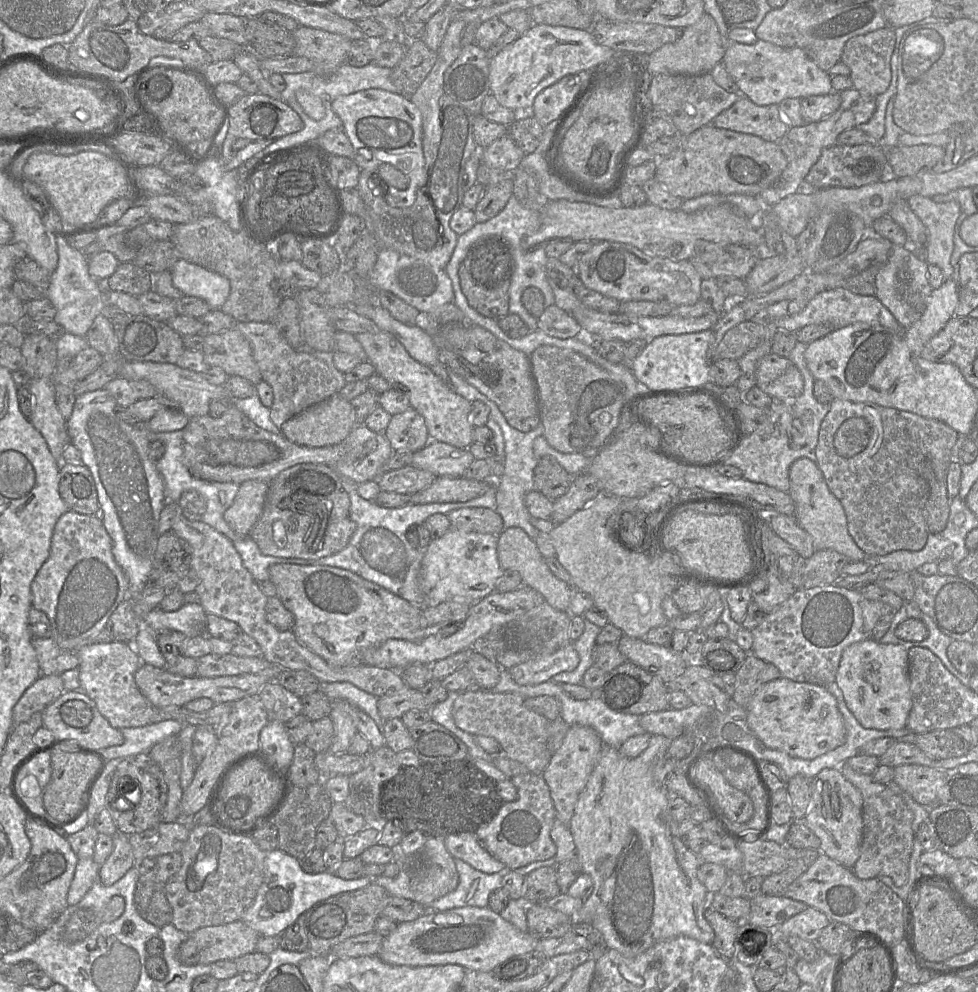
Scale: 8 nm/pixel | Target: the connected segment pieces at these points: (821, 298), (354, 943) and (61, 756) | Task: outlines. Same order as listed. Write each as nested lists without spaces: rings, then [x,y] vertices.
[[[837,288],[821,292],[808,301],[806,307],[795,315],[786,315],[775,320],[766,320],[774,330],[784,330],[796,333],[806,325],[826,324],[839,329],[857,322],[880,325],[893,333],[902,333],[903,328],[892,313],[873,295],[861,295],[845,288]]]
[[[370,932],[351,937],[333,947],[329,953],[331,959],[347,959],[378,955],[385,937]]]
[[[58,748],[50,754],[52,777],[45,789],[42,805],[50,817],[59,821],[67,821],[78,812],[81,794],[96,773],[99,760],[93,755],[61,751]]]

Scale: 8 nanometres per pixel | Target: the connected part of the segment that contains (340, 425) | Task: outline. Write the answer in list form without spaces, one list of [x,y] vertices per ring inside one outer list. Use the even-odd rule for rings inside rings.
[[[337,392],[284,422],[281,433],[291,442],[302,446],[324,447],[342,443],[355,426],[355,414],[351,403]]]

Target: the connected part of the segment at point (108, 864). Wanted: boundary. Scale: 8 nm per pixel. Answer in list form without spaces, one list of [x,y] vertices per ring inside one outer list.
[[[123,834],[114,836],[114,847],[99,868],[98,879],[104,886],[113,885],[119,881],[135,862],[132,846],[129,837]]]

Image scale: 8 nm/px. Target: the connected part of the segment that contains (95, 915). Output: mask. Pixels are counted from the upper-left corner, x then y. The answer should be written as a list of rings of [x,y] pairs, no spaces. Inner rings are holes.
[[[113,896],[108,904],[101,908],[78,909],[64,926],[62,939],[67,943],[83,941],[104,923],[118,919],[125,910],[125,901],[121,896]]]

